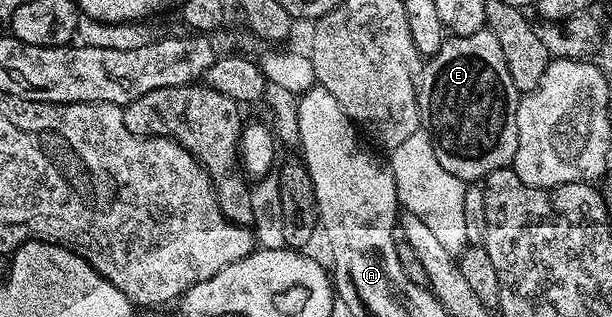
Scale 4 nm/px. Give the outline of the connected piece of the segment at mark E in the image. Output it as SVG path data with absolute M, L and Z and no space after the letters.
M484 29L469 36L452 34L444 38L441 49L426 60L417 84L419 122L422 130L431 136L437 161L464 181L482 181L489 173L502 167L511 167L517 153L517 105L521 92L510 77L505 56L497 37Z

